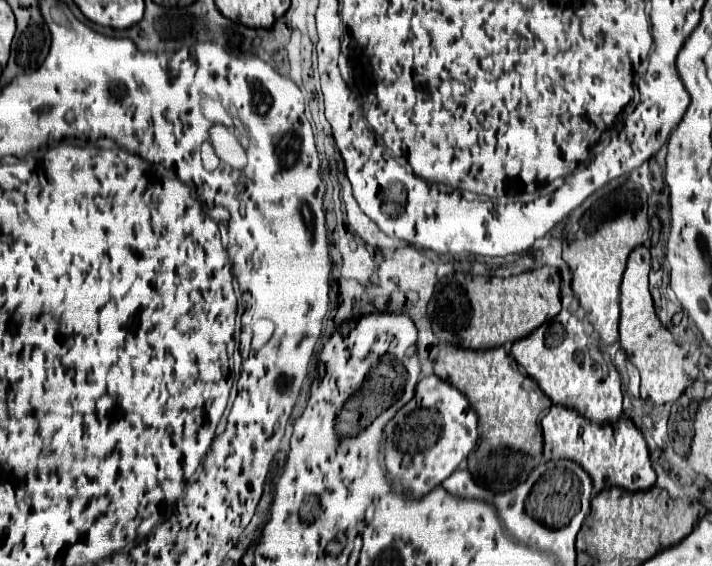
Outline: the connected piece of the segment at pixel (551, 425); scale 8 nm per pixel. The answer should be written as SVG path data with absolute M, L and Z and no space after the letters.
M553 405L549 413L541 419L541 429L543 429L543 457L571 459L579 463L583 469L587 469L595 493L613 485L627 491L643 491L655 485L655 471L651 469L649 463L649 451L645 439L631 421L621 419L621 423L603 427L587 423L573 409Z

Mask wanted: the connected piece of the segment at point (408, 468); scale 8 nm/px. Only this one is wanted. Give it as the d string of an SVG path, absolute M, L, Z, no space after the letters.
M437 375L423 377L417 383L413 399L403 405L385 427L381 453L387 477L411 497L423 497L433 487L441 485L441 481L447 479L463 459L467 459L477 437L477 415L467 397Z

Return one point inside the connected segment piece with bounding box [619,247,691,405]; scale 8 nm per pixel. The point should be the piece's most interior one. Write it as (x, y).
(663, 365)

